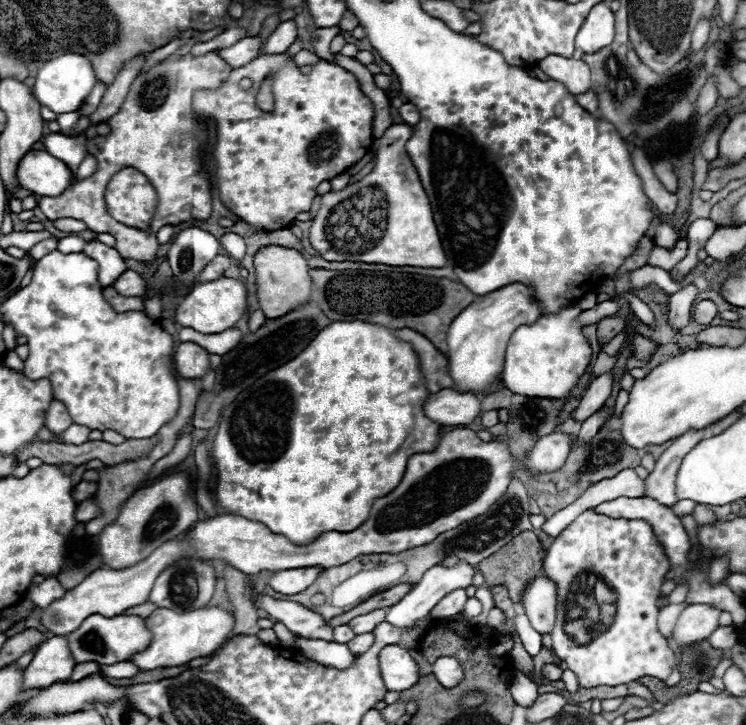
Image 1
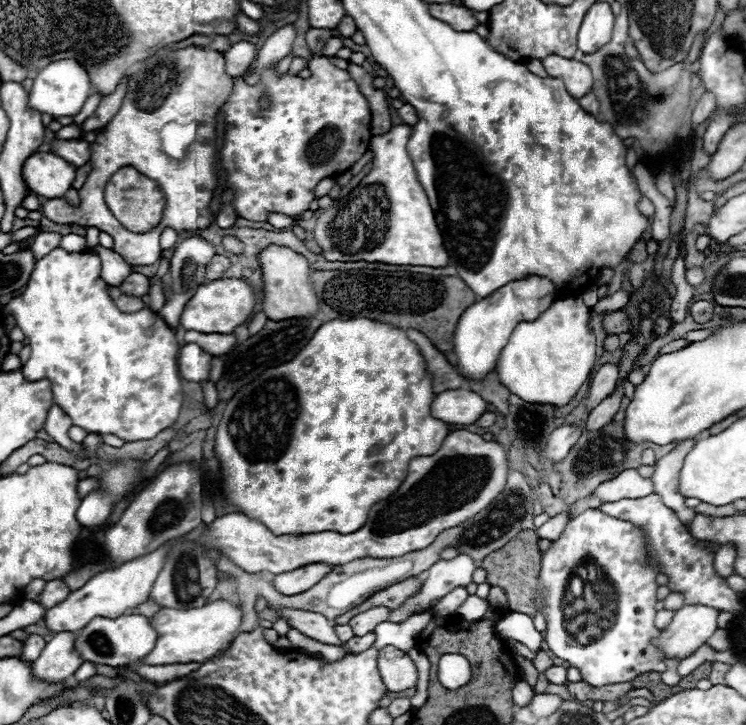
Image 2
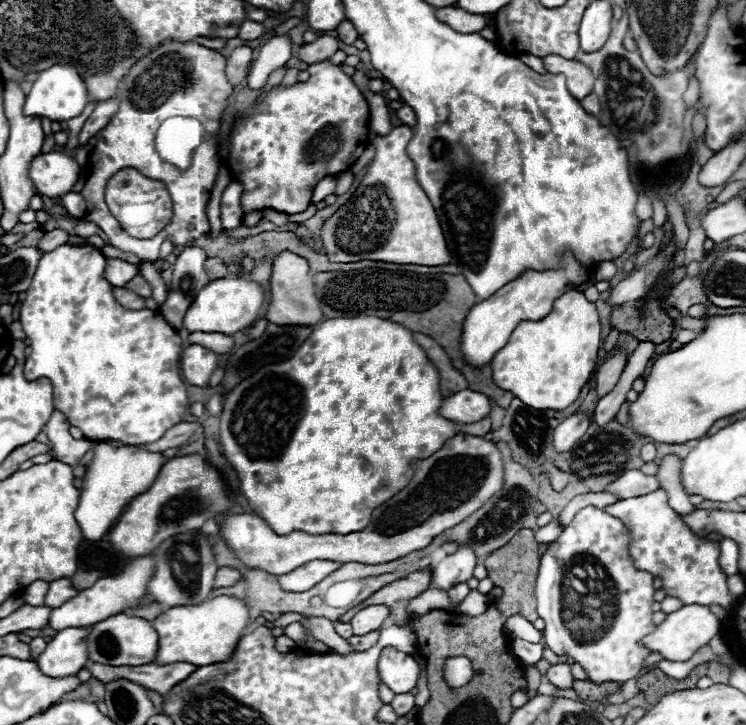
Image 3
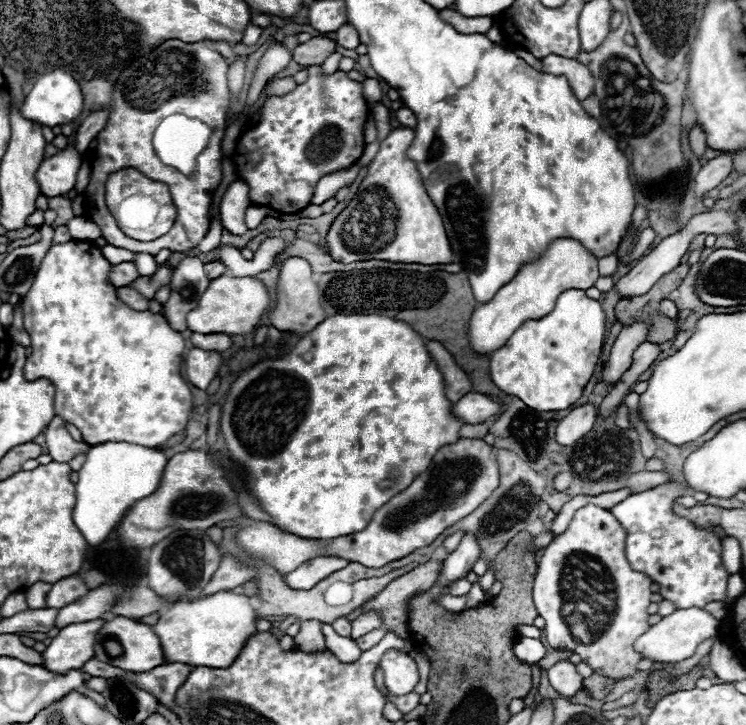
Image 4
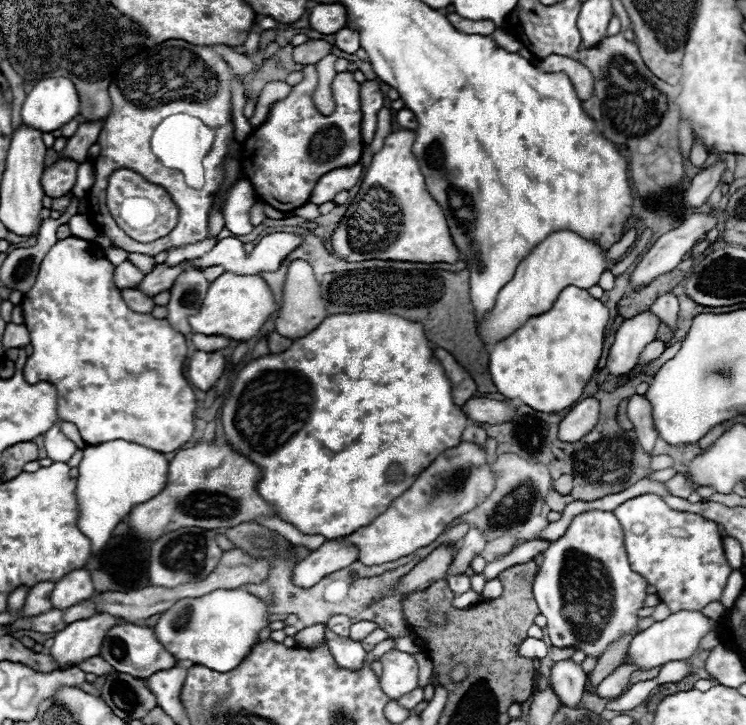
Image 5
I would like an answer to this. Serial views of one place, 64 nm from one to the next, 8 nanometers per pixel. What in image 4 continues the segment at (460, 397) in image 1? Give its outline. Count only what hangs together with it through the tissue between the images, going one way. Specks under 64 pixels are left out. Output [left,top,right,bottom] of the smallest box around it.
[452,392,500,422]

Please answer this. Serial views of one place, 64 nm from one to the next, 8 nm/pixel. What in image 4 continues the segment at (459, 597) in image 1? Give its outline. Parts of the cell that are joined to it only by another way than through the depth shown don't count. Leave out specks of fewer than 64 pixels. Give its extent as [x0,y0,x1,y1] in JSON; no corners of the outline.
[448,578,470,596]

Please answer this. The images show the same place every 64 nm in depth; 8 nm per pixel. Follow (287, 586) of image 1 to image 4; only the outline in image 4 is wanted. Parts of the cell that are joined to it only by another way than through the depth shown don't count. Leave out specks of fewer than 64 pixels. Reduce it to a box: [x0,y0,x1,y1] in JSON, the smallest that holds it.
[284,556,350,590]

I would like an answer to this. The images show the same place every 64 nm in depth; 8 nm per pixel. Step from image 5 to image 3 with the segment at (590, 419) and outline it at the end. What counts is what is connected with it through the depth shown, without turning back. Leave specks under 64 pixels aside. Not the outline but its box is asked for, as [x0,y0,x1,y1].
[554,412,592,452]

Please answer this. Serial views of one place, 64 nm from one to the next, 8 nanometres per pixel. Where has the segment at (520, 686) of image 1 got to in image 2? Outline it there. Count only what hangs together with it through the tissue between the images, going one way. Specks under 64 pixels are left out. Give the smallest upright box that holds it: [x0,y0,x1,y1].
[512,678,534,706]

